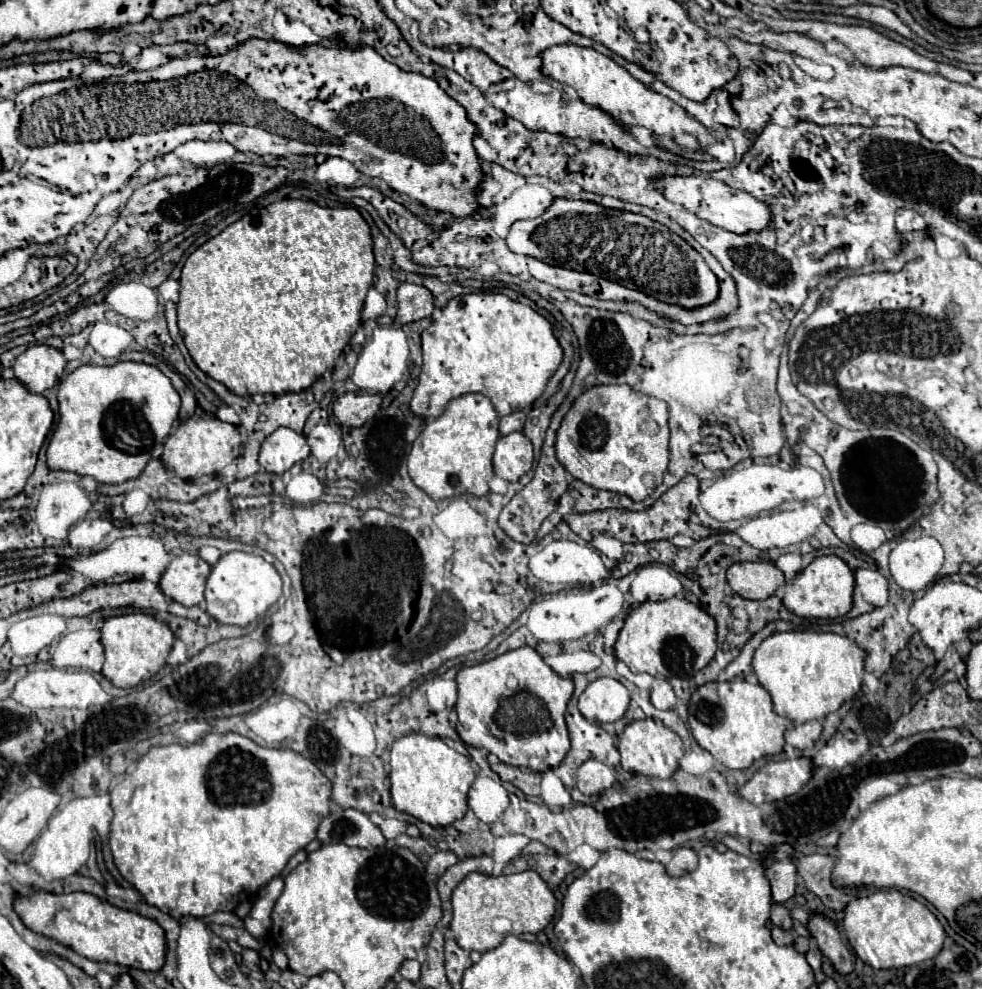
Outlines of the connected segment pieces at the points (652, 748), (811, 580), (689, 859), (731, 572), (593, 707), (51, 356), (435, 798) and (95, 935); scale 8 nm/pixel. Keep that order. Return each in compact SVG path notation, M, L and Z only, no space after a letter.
M643 718L627 724L623 734L619 736L617 748L621 752L621 768L625 772L655 776L655 778L671 778L683 756L681 738L663 722L655 722L653 718Z
M819 556L785 584L783 604L801 618L841 618L853 608L855 574L839 556Z
M681 846L681 848L673 850L673 858L665 868L667 868L669 876L683 876L683 874L695 870L695 866L697 866L697 852L693 848Z
M735 562L727 570L727 582L741 598L763 600L785 584L783 572L773 562Z
M597 678L579 696L579 710L597 722L617 722L627 712L631 692L615 678Z
M45 344L29 346L13 364L15 378L21 380L31 392L41 394L53 388L65 370L65 356L61 350Z
M407 734L393 742L391 748L391 802L397 810L407 812L431 826L447 826L467 812L467 792L477 778L471 760L441 738L429 738L425 734Z
M35 890L29 896L15 898L15 912L29 930L57 940L89 960L151 972L157 972L165 964L165 934L155 920L137 912L121 910L93 894L53 894L47 890Z

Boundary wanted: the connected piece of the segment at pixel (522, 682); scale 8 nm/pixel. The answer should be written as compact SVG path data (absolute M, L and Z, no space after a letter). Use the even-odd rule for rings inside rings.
M521 646L493 660L461 668L457 672L457 694L457 732L469 746L485 748L511 766L527 766L529 756L539 756L549 768L555 768L565 758L569 750L565 710L573 694L573 680L561 678L531 646ZM509 676L517 680L515 690L507 686ZM555 724L559 724L559 736L549 734Z

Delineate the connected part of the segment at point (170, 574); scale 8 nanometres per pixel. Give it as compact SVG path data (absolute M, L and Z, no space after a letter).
M183 552L167 566L159 588L183 606L197 606L203 602L203 590L209 574L211 566L199 554Z

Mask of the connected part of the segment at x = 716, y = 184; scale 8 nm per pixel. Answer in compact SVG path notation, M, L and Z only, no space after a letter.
M657 176L653 178L653 186L671 202L683 204L689 212L699 216L701 220L707 220L719 228L725 228L729 232L747 232L747 230L761 230L769 224L771 214L767 206L759 200L755 200L751 194L743 190L735 190L727 186L721 180L715 178L701 178L701 176Z

